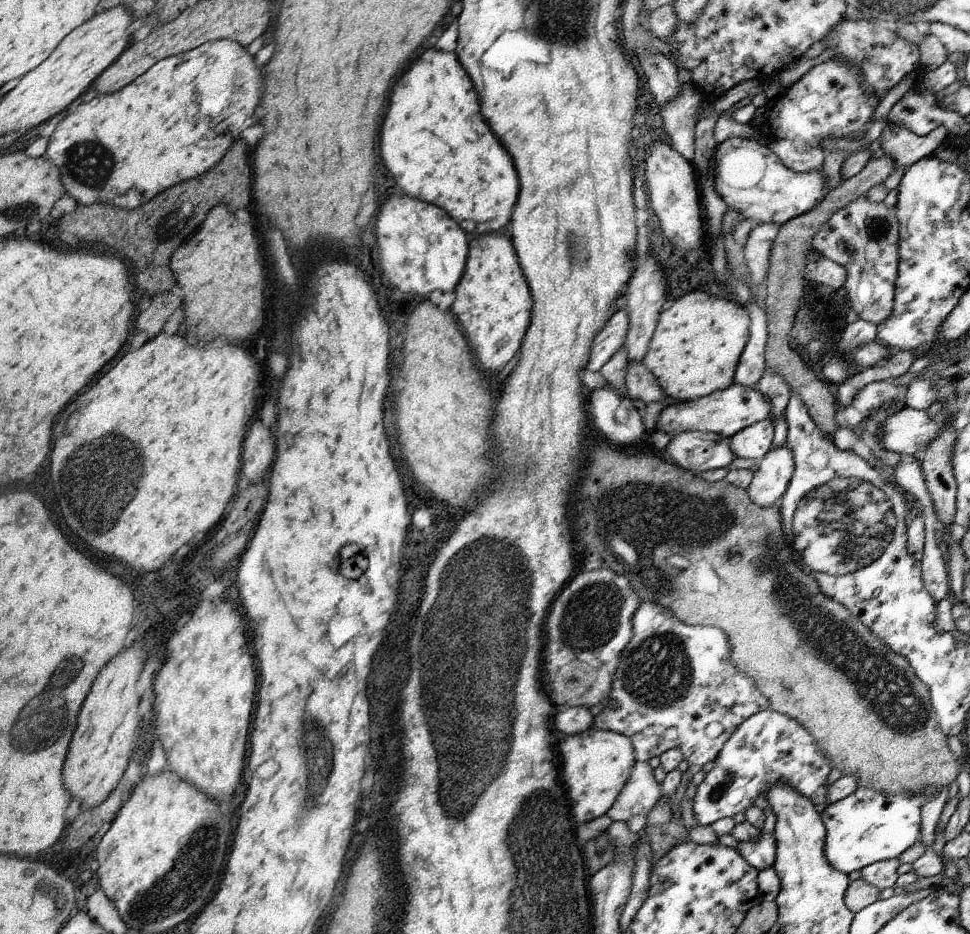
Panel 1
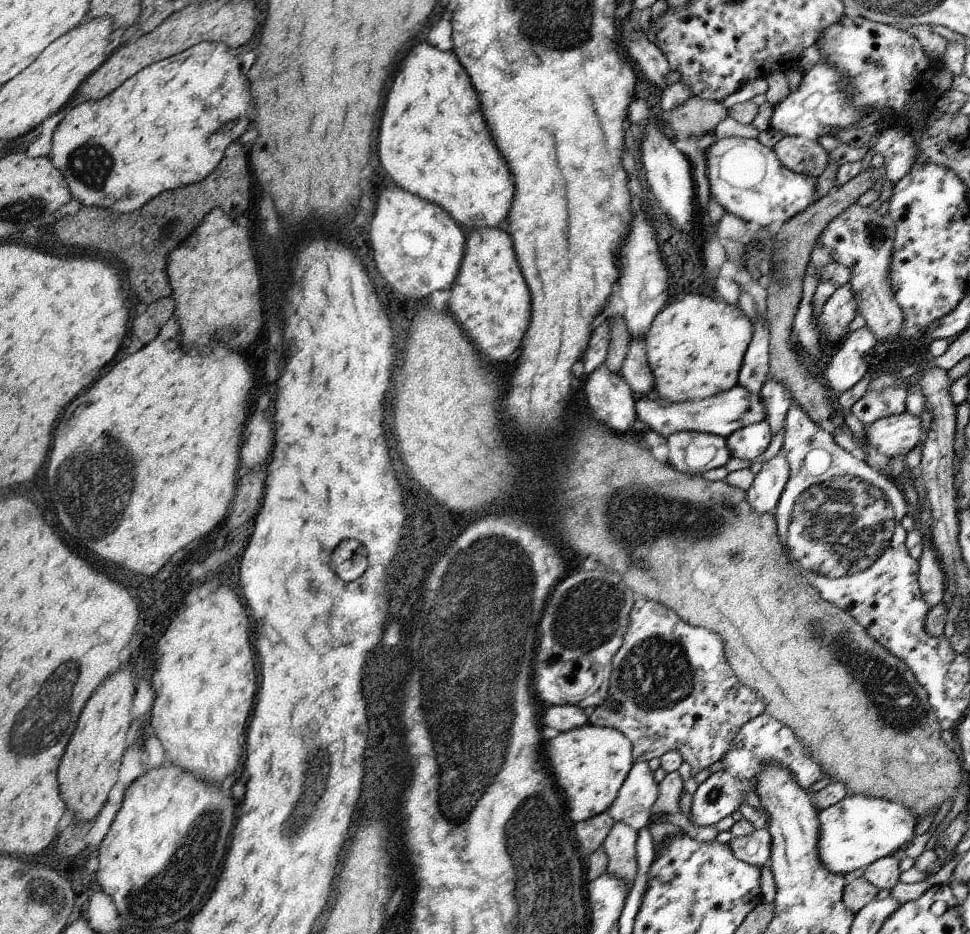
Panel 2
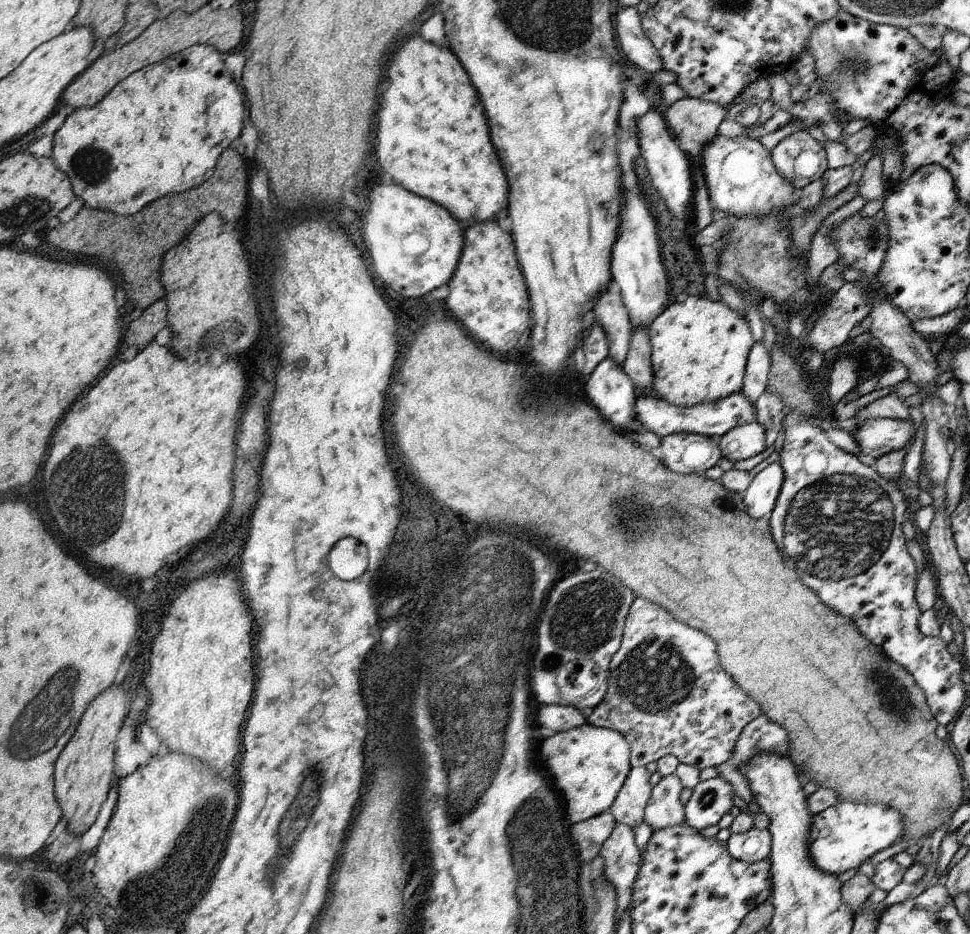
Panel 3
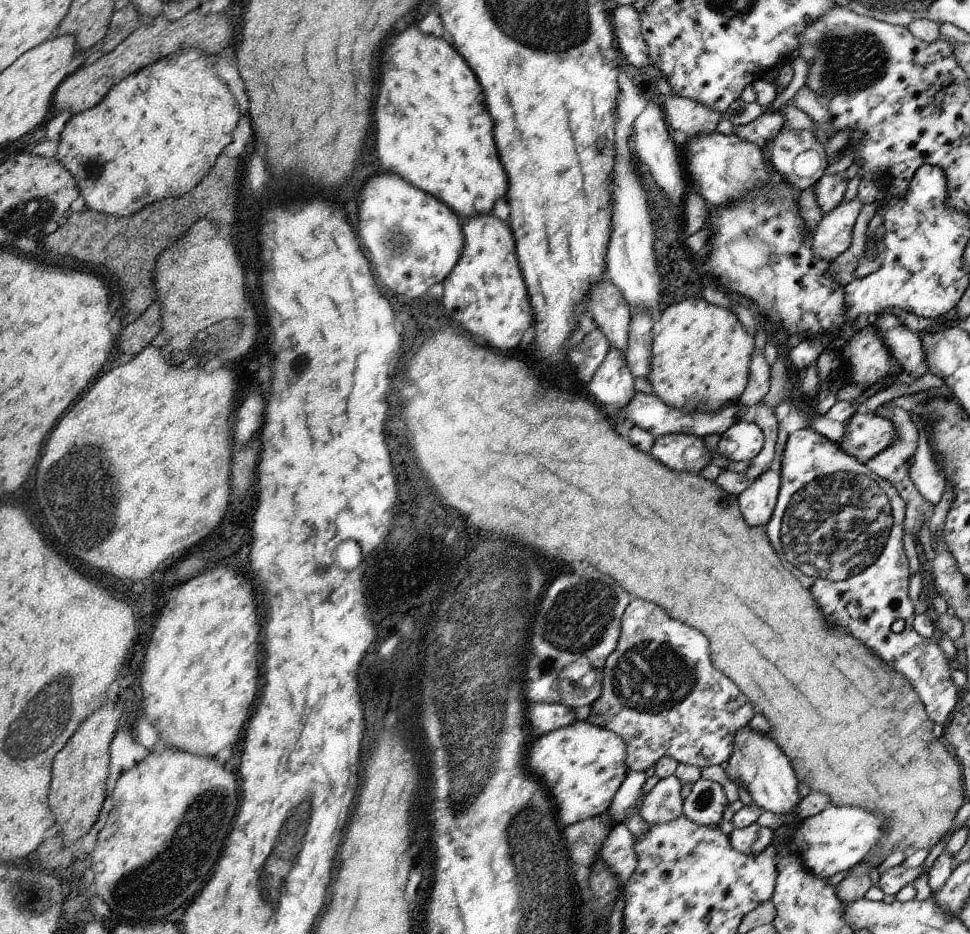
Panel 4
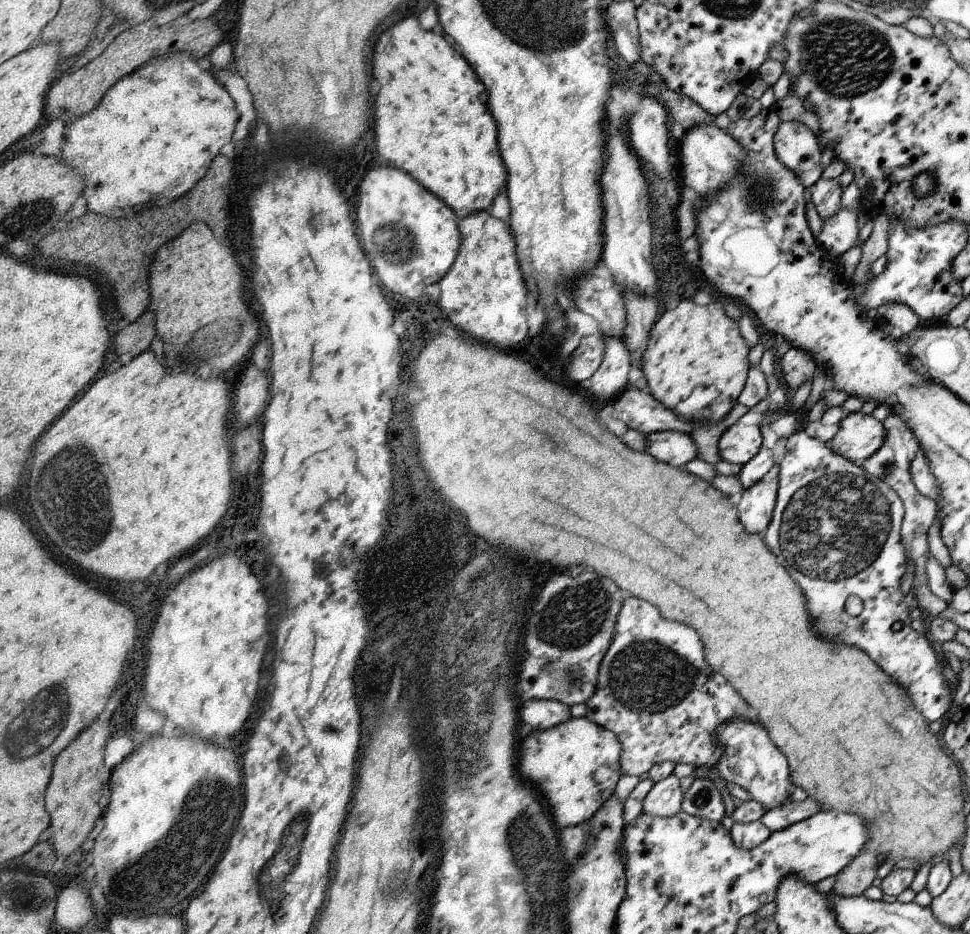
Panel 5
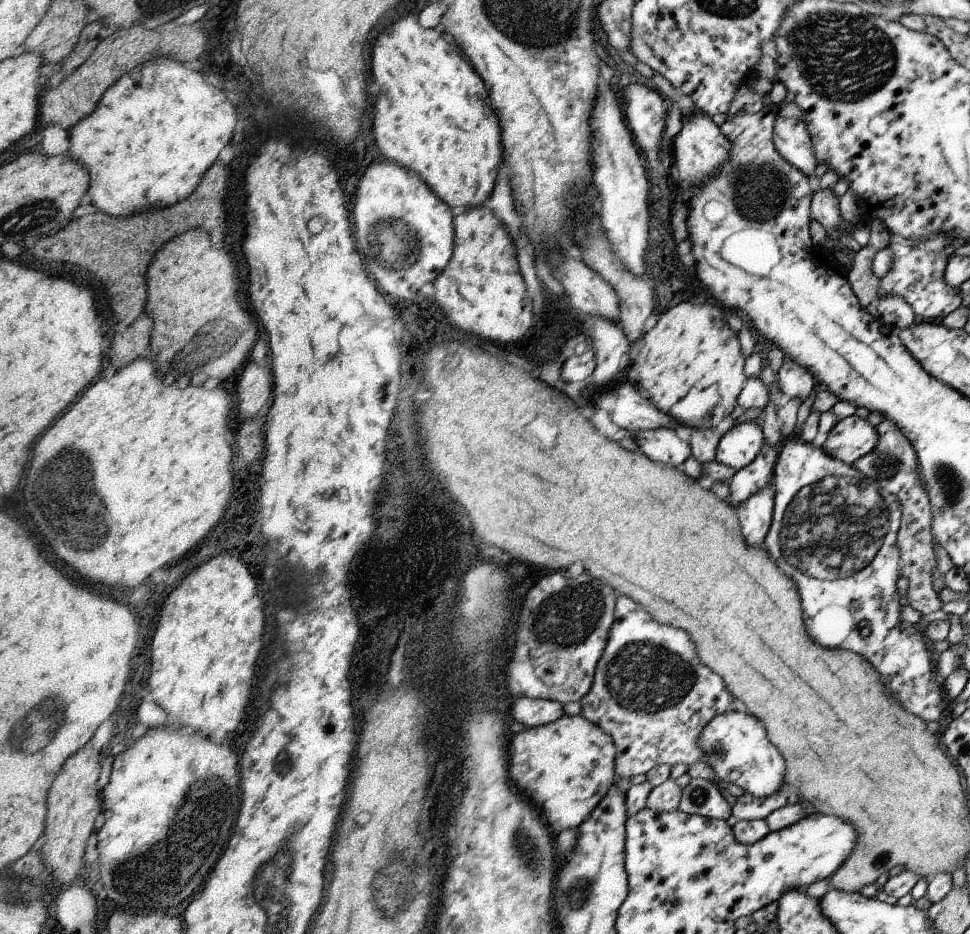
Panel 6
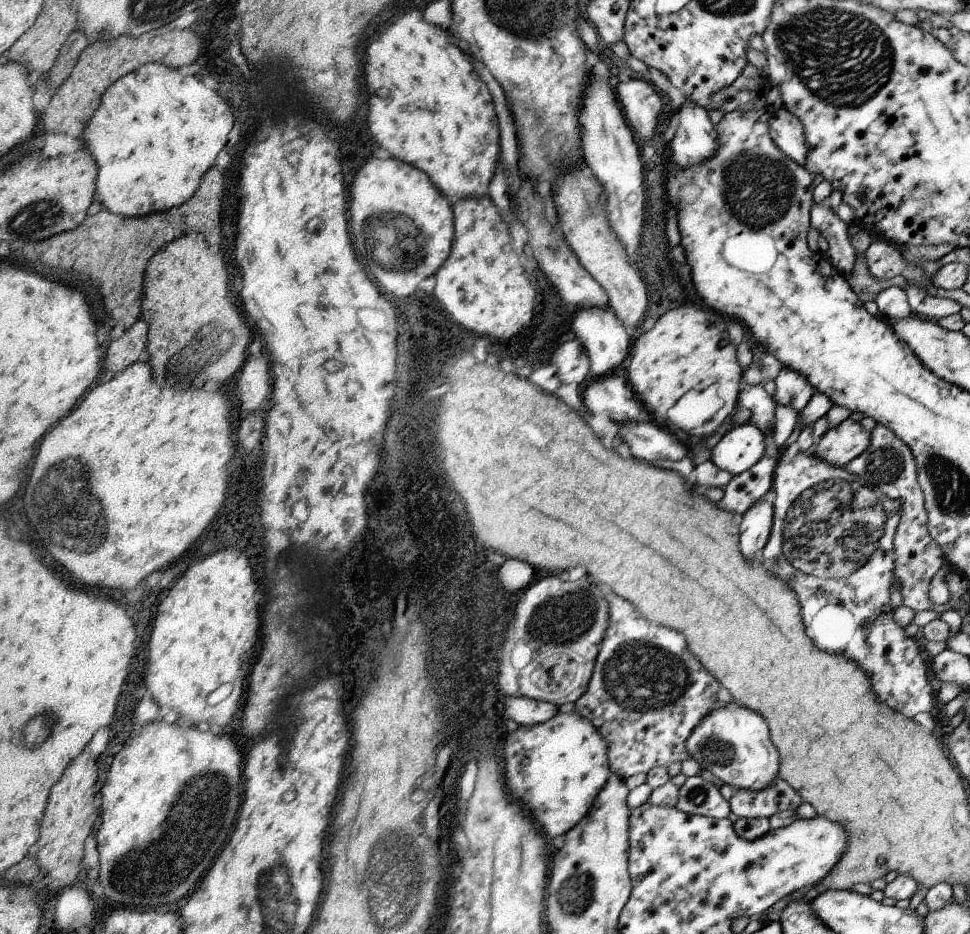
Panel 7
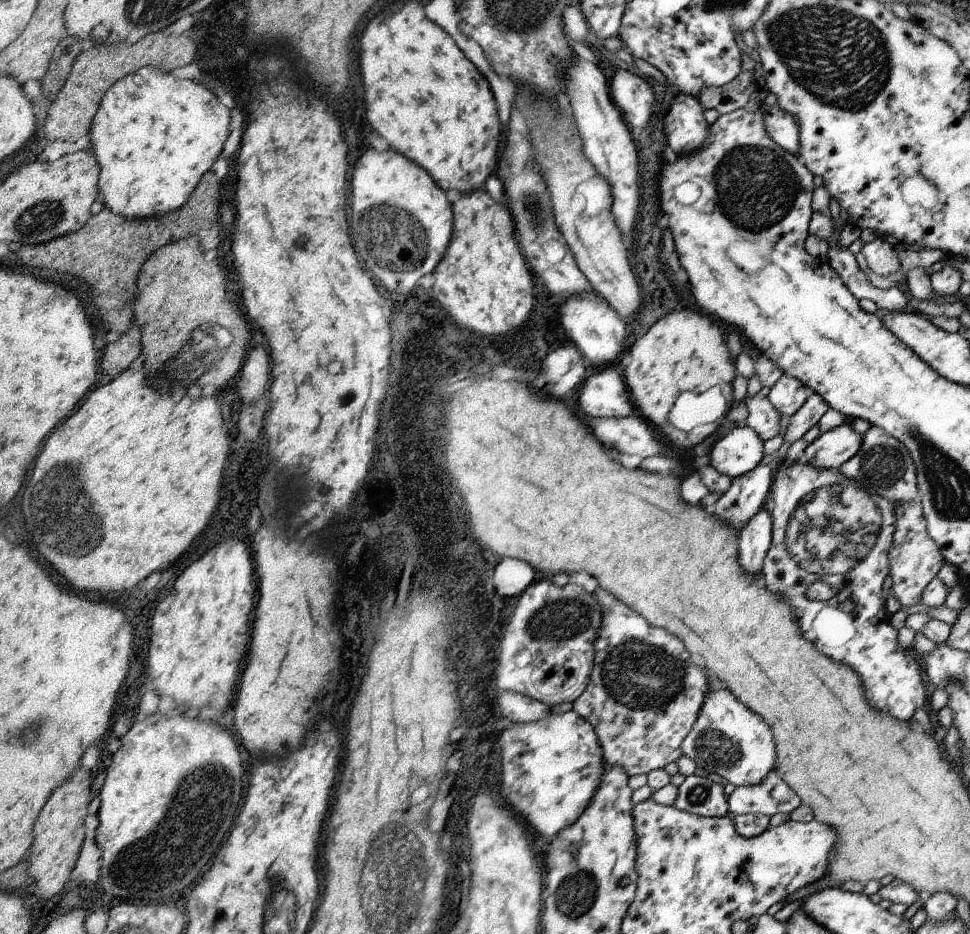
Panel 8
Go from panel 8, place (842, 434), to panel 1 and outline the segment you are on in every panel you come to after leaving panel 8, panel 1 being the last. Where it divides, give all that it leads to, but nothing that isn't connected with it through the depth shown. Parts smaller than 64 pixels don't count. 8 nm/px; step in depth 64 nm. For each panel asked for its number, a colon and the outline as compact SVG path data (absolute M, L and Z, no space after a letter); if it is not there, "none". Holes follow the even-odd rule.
1: M903 408L893 412L879 426L879 434L873 434L887 452L897 452L903 458L919 456L921 450L943 430L943 416L927 418L927 412Z
2: M907 410L897 416L875 420L873 424L865 426L865 450L875 450L887 458L905 456L915 444L919 444L923 430L921 420Z
3: M871 418L857 420L857 428L851 432L857 446L857 460L863 462L863 456L879 458L889 452L897 452L907 446L915 436L913 420L891 420L891 418Z
4: M857 410L845 424L843 438L837 446L859 464L865 464L883 452L893 440L897 440L897 428L889 420L875 412Z
5: M849 414L837 424L837 428L837 434L827 442L827 446L855 466L861 466L865 458L871 458L885 440L883 422L877 422L871 414Z
6: M849 416L829 430L821 448L833 460L843 462L845 466L853 466L853 462L875 448L877 440L877 428L873 428L867 420Z
7: M845 420L835 428L829 428L821 440L809 448L809 456L815 456L821 462L827 462L829 466L843 468L853 458L861 456L861 452L867 450L871 432L865 432L859 422Z

